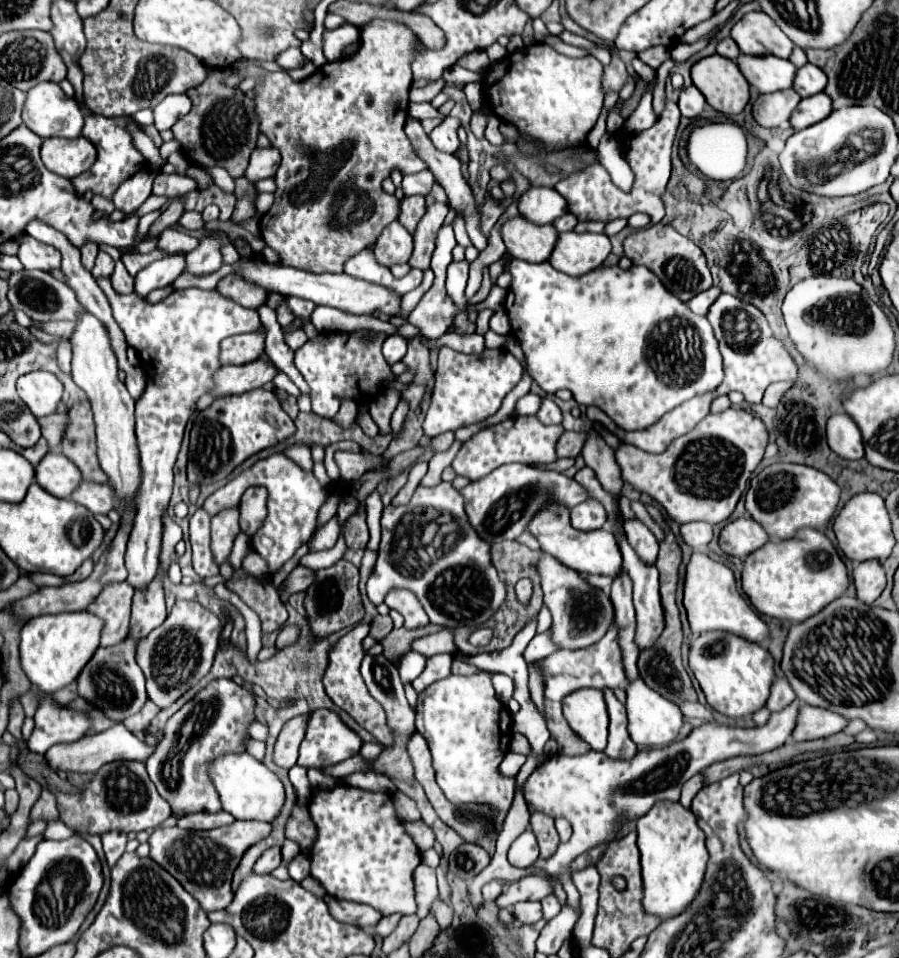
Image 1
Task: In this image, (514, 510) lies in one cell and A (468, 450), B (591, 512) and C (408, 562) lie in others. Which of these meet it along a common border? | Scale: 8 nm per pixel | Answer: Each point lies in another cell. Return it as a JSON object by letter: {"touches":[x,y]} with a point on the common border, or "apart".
{"A":{"touches":[503,464]},"B":{"touches":[579,503]},"C":{"touches":[469,521]}}

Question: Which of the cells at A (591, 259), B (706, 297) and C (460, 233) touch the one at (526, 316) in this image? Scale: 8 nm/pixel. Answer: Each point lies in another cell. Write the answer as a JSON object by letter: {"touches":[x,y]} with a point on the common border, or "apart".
{"A":{"touches":[570,274]},"B":{"touches":[693,311]},"C":"apart"}

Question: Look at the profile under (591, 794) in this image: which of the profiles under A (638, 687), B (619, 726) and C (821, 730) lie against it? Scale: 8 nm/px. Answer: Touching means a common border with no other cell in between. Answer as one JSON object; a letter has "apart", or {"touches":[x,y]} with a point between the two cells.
{"A":{"touches":[659,747]},"B":{"touches":[620,760]},"C":{"touches":[795,721]}}

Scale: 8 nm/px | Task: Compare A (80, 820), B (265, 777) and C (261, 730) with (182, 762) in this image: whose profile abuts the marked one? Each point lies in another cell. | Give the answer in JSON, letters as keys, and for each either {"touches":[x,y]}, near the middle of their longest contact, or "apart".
{"A":{"touches":[157,789]},"B":{"touches":[211,779]},"C":{"touches":[248,726]}}

